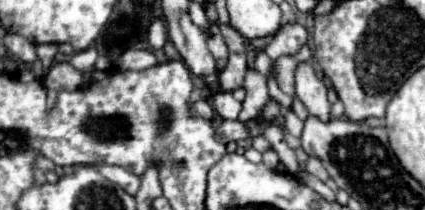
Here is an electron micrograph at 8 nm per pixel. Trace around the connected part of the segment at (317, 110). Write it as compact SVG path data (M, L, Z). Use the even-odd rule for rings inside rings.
M300 64L296 70L296 94L308 112L322 122L332 120L332 104L328 102L328 88L316 78L310 64Z

